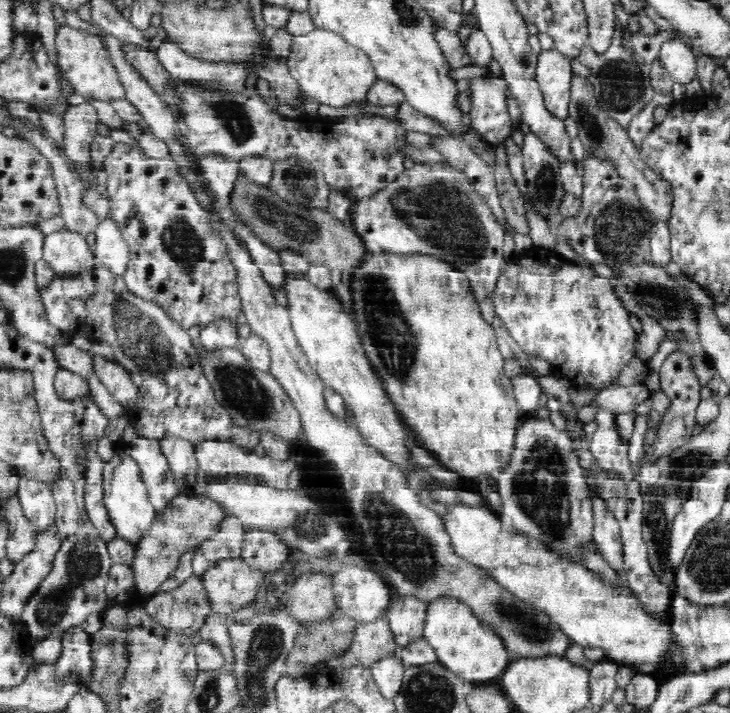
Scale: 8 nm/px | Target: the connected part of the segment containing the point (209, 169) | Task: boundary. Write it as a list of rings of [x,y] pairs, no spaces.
[[[210,155],[201,158],[201,167],[213,194],[218,200],[231,203],[231,196],[240,175],[239,163],[222,156]]]

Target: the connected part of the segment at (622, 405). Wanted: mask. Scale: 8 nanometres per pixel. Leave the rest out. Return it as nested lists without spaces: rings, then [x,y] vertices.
[[[645,384],[616,385],[597,393],[588,405],[594,406],[596,402],[596,406],[618,416],[623,412],[633,411],[638,404],[644,404],[644,400],[650,398],[650,394],[652,390]]]

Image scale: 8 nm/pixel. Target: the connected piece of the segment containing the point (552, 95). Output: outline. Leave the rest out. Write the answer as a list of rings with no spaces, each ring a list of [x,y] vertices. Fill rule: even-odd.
[[[542,50],[538,54],[535,79],[547,109],[562,120],[569,118],[573,76],[570,61],[558,51]]]

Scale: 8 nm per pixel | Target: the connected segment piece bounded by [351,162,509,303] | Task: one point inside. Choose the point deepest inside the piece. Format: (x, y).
(431, 209)

